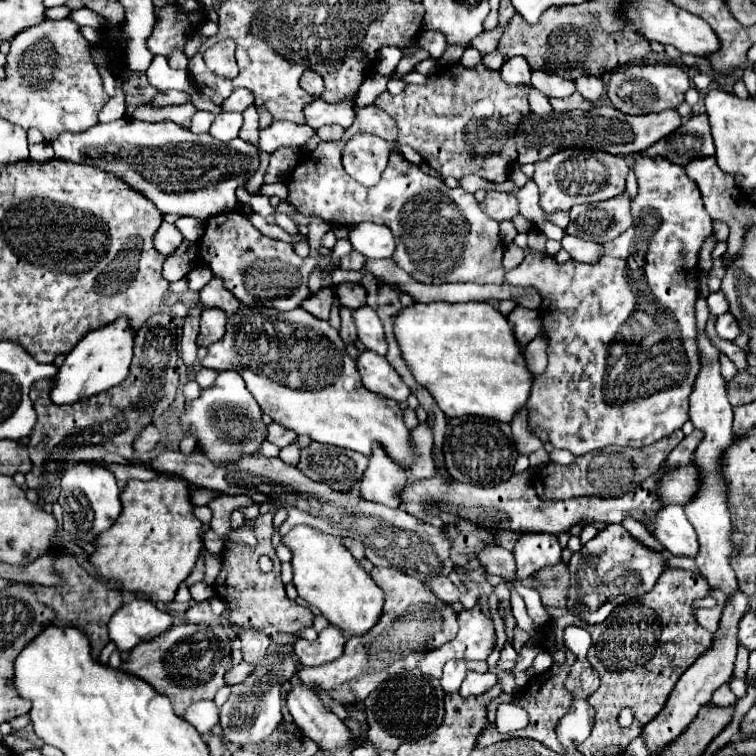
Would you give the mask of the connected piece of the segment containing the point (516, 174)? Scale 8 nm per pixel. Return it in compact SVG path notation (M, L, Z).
M513 163L513 165L509 167L509 177L507 177L507 179L509 179L511 183L515 183L517 189L521 189L523 183L527 183L527 175L521 171L519 163Z

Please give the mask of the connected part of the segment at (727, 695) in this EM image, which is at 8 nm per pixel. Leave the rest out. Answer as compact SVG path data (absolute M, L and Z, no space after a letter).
M723 684L719 689L715 691L715 695L712 695L712 703L715 705L727 705L727 707L733 707L737 703L737 697L731 693L728 684Z

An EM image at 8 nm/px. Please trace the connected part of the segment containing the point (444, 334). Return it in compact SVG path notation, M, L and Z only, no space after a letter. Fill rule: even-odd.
M413 303L397 313L395 339L409 371L431 393L447 417L481 415L509 423L529 399L533 379L523 351L515 341L509 321L489 303Z

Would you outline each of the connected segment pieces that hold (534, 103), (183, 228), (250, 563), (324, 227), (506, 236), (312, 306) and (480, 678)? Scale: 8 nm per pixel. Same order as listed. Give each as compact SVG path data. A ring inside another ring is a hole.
M531 87L531 91L529 91L529 107L537 115L549 115L551 113L551 105L549 105L547 95L543 95L541 91L535 91L535 87Z
M179 217L175 225L177 225L177 227L179 227L179 231L183 233L183 237L185 237L187 241L191 241L191 243L199 241L199 239L201 239L201 235L203 235L203 231L205 231L205 221L199 221L199 219Z
M265 513L255 519L253 533L257 537L257 545L245 545L245 543L233 543L221 553L221 571L215 581L215 593L219 599L225 601L229 607L231 623L261 631L261 633L275 633L275 631L287 631L287 633L299 633L305 627L313 625L313 613L309 607L301 607L295 601L291 601L285 595L285 585L281 581L281 561L275 555L275 549L271 545L273 535L273 515ZM259 555L269 555L273 561L273 571L263 573L257 565Z
M313 215L307 227L309 227L309 235L307 237L309 237L309 245L311 245L311 255L317 255L319 249L321 249L321 239L331 229L331 225L327 221L323 221L323 219Z
M503 221L500 223L500 235L503 243L508 244L512 242L517 234L518 232L511 221Z
M321 287L317 293L313 293L311 297L307 297L301 303L301 307L307 309L307 311L311 311L319 319L329 319L331 303L333 303L333 289L331 287Z
M469 671L465 681L461 683L459 693L465 695L465 697L469 697L469 695L477 697L477 695L487 693L495 683L497 683L497 677L493 673L473 673L473 671Z

